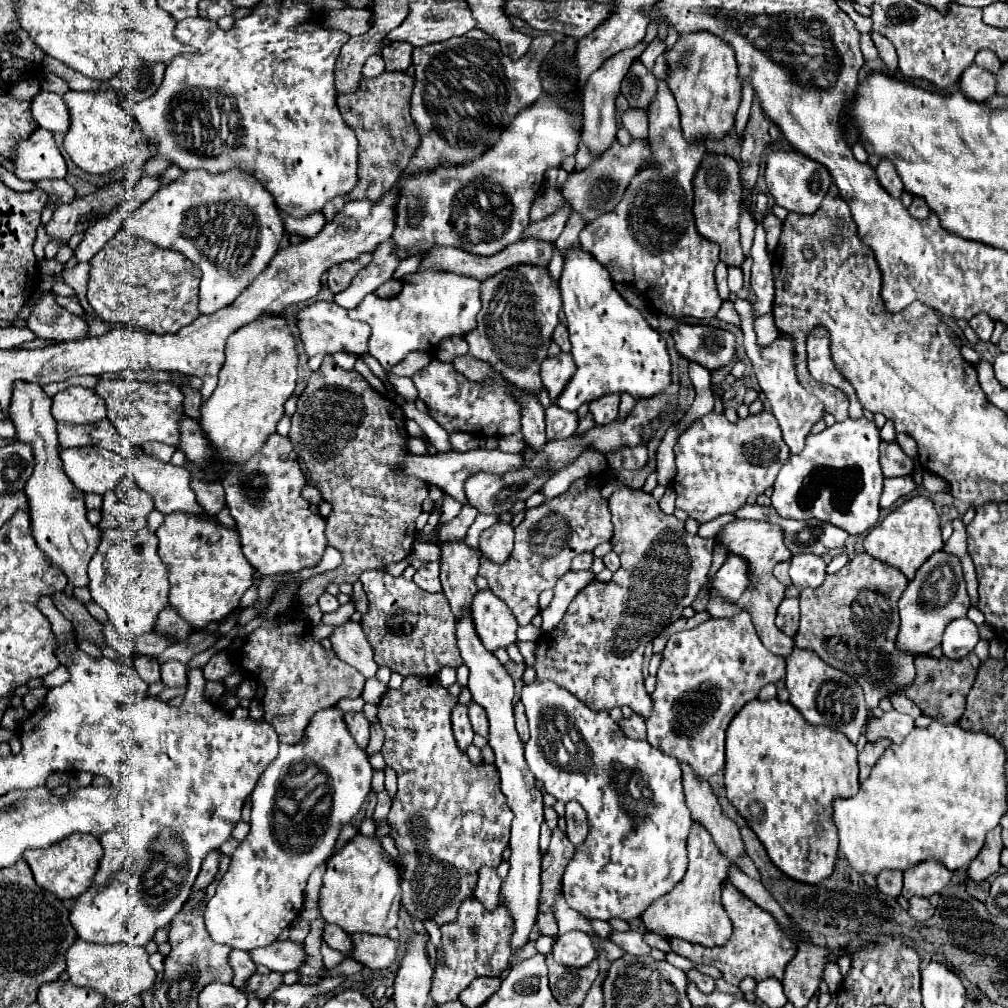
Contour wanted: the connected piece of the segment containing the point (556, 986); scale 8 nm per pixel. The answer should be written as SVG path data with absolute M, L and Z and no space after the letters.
M548 958L548 968L550 968L552 994L560 1004L572 1004L572 1006L580 1006L584 1002L588 990L592 988L600 972L598 960L592 960L590 966L584 968L568 968Z

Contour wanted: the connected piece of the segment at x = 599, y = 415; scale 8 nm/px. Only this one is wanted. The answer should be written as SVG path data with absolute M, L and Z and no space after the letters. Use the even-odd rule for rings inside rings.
M608 394L604 398L590 402L590 412L594 414L596 424L608 424L618 418L618 406L620 406L620 394Z

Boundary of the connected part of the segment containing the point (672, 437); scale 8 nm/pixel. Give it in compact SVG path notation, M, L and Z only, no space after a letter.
M672 426L662 442L660 442L660 448L658 448L658 454L656 454L656 468L658 468L658 484L662 486L670 486L674 482L674 474L676 474L676 464L674 464L674 442L676 442L676 426Z

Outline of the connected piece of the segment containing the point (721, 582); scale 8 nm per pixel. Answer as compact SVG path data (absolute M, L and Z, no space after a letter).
M728 554L722 568L714 574L710 590L720 594L726 602L738 602L740 596L752 586L750 566L738 554Z

